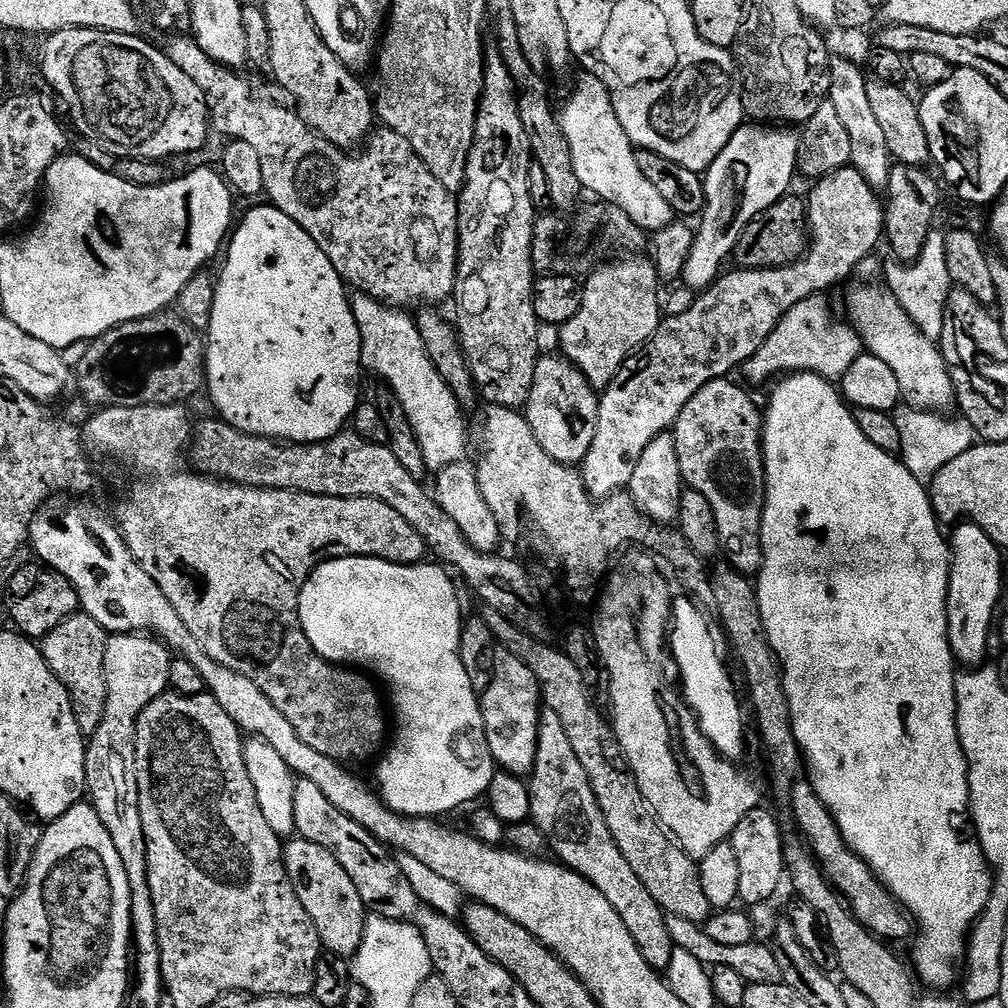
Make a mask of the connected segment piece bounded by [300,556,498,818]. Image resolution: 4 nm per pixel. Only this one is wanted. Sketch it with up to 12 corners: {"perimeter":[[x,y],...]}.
{"perimeter":[[326,560],[310,646],[396,715],[375,787],[444,818],[498,769],[439,563]]}

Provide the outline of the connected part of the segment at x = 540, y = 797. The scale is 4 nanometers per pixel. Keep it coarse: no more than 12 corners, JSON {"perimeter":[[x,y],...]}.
{"perimeter":[[558,714],[526,783],[553,857],[602,890],[667,970],[666,913],[622,858]]}

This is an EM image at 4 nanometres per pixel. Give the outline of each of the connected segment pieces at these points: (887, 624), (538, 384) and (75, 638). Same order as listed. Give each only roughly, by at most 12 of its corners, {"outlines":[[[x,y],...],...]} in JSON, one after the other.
{"outlines":[[[833,381],[764,417],[806,780],[948,990],[992,869],[950,544]],[[563,354],[541,355],[526,415],[538,446],[584,463],[597,389]],[[82,610],[39,645],[85,737],[106,714],[109,632]]]}

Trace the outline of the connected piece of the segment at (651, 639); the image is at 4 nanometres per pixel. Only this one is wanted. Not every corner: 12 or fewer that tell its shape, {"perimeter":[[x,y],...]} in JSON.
{"perimeter":[[607,577],[594,623],[610,723],[699,862],[761,807],[674,679],[674,596]]}

